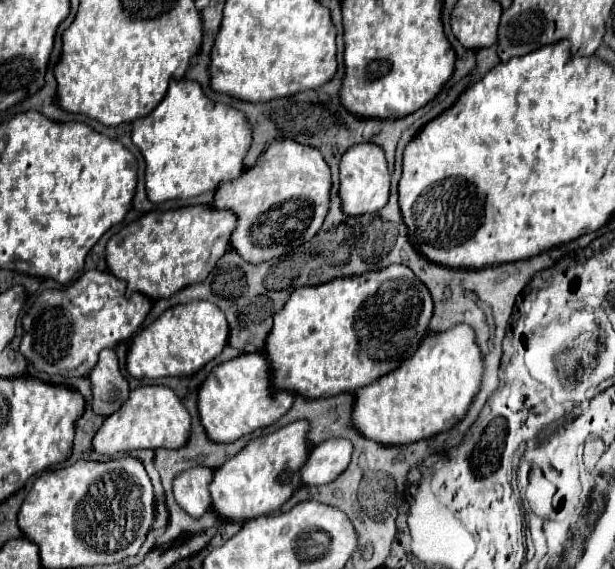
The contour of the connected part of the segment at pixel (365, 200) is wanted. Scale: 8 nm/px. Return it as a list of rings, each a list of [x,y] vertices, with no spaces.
[[[358,144],[352,146],[340,162],[340,188],[342,212],[346,216],[362,216],[368,212],[378,212],[390,196],[390,172],[386,166],[384,150],[376,144]]]

